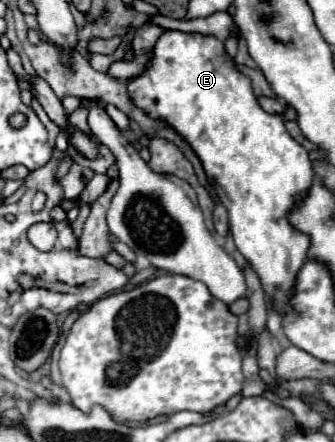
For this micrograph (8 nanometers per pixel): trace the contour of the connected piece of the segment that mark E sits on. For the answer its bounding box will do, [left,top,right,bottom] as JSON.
[129,30,313,314]

